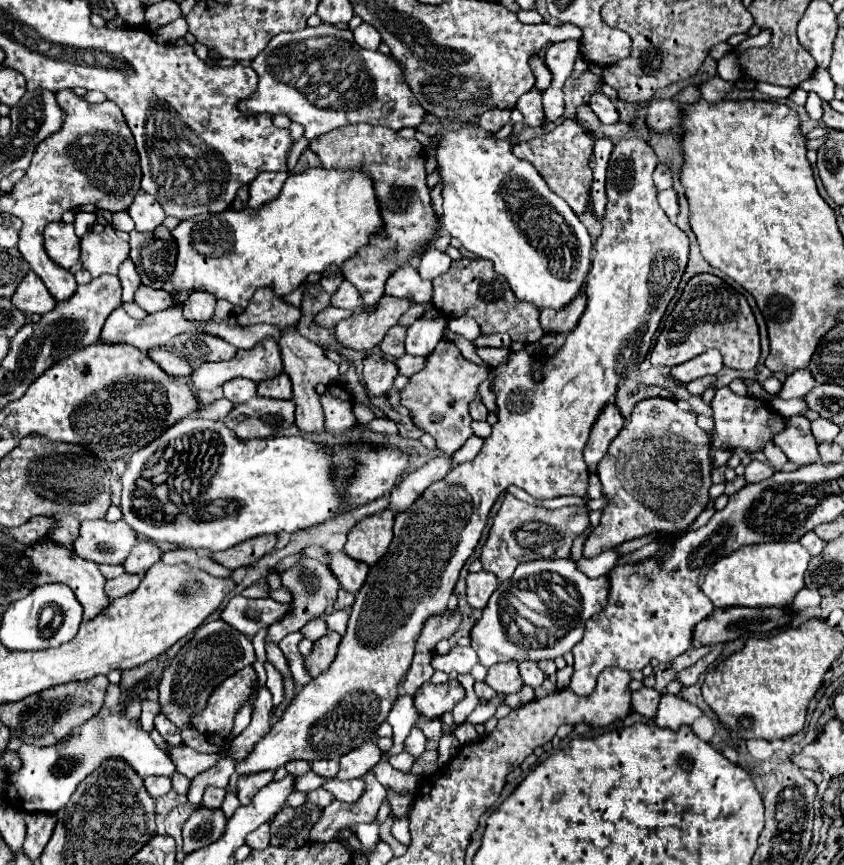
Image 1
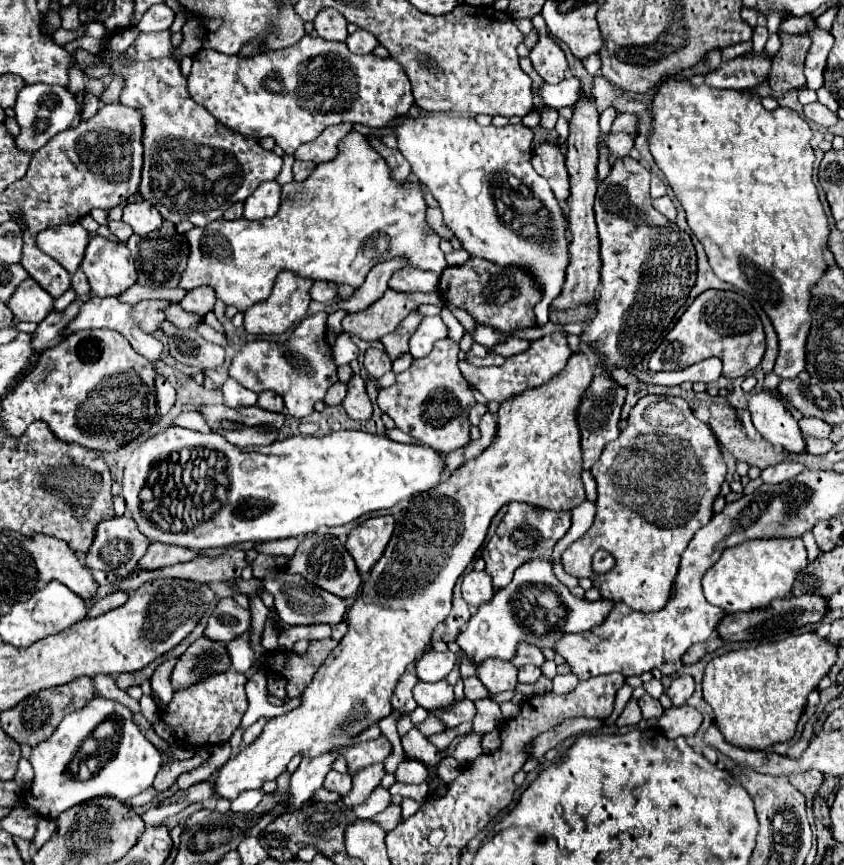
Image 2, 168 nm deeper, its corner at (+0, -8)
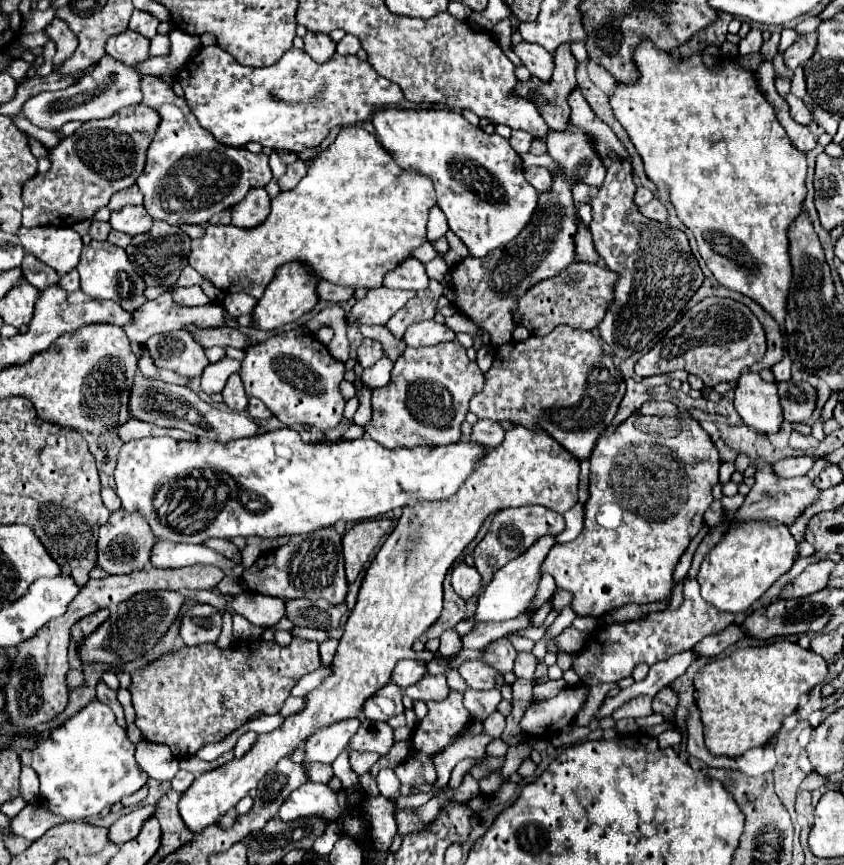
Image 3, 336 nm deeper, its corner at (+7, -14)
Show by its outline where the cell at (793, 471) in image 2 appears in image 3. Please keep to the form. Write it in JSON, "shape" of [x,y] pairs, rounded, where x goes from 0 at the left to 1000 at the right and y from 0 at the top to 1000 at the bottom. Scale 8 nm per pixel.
{"shape":[[[950,527],[950,529],[929,529],[915,536],[917,548],[924,553],[943,553],[943,550],[955,550],[955,546],[962,541],[964,529]]]}

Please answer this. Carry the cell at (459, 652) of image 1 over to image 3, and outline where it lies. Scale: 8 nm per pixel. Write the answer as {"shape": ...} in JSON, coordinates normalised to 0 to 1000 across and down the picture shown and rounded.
{"shape":[[[476,763],[467,772],[464,788],[472,791],[474,795],[483,795],[483,793],[493,791],[498,784],[502,784],[505,779],[507,779],[505,765],[498,765],[498,763]]]}

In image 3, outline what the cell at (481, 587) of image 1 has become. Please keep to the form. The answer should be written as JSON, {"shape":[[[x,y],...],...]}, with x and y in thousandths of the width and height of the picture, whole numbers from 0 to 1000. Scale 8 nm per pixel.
{"shape":[[[547,650],[547,652],[540,652],[536,659],[536,680],[545,691],[555,694],[571,684],[571,668],[564,661],[564,657],[552,654]]]}

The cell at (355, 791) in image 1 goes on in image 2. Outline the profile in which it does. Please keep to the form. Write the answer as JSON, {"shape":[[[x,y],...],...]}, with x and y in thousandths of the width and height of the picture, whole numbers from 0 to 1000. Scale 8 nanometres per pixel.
{"shape":[[[392,890],[387,897],[385,897],[385,911],[387,913],[395,913],[395,916],[402,916],[404,920],[409,920],[414,913],[416,913],[416,897],[409,892],[397,892]]]}

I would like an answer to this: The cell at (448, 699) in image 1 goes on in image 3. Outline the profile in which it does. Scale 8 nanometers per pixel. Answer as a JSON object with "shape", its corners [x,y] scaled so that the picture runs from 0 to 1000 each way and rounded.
{"shape":[[[512,779],[500,784],[495,793],[486,793],[479,798],[483,807],[500,809],[500,812],[524,812],[531,807],[531,800],[533,795],[528,791],[528,782],[512,782]]]}

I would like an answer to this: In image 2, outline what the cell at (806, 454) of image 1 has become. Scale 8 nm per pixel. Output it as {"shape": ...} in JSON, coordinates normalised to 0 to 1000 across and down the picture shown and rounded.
{"shape":[[[902,451],[885,465],[895,495],[914,513],[928,516],[930,523],[951,523],[954,511],[944,486],[925,462],[916,460],[914,451]]]}

